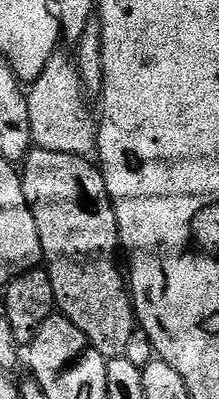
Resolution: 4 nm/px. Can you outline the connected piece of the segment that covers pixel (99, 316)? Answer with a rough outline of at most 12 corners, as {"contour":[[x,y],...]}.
{"contour":[[92,159],[20,169],[56,311],[106,358],[138,327]]}

